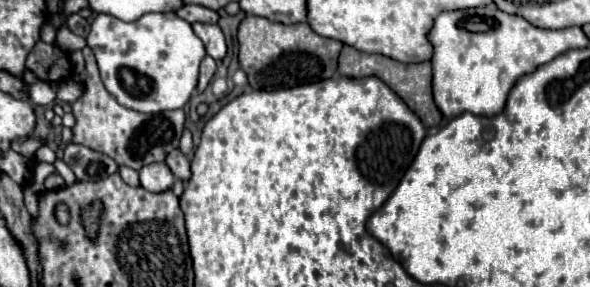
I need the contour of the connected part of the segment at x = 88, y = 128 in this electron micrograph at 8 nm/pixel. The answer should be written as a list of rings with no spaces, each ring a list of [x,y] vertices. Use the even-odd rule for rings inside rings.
[[[84,47],[82,53],[86,59],[86,71],[84,71],[86,91],[76,101],[76,105],[72,105],[72,113],[76,117],[76,127],[72,129],[74,131],[72,143],[80,143],[80,145],[86,145],[94,151],[106,153],[118,165],[126,165],[126,167],[132,167],[136,171],[148,163],[164,161],[168,151],[176,149],[180,143],[180,135],[184,131],[184,111],[174,109],[174,111],[146,115],[146,113],[132,111],[128,107],[122,107],[104,89],[100,75],[98,75],[96,59],[94,59],[90,47]]]

